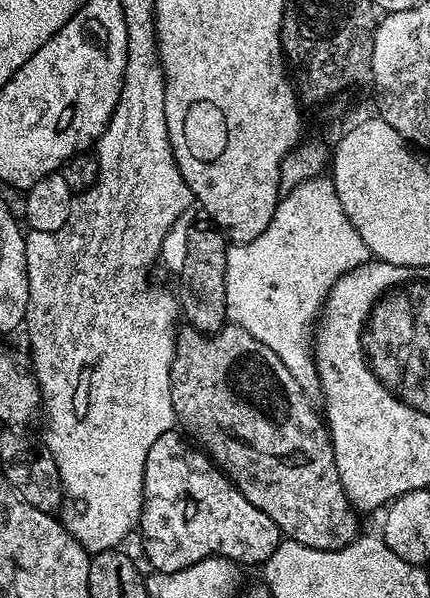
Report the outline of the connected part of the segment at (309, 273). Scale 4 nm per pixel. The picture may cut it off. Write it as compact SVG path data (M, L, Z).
M319 177L304 181L279 198L272 221L268 221L268 229L264 229L256 241L227 246L226 314L229 322L252 333L260 345L268 345L268 349L272 349L272 353L284 361L288 373L296 377L302 390L313 392L318 387L318 373L312 362L306 330L309 327L311 330L312 324L319 318L322 305L338 278L370 258L370 251L360 233L356 233L352 221L348 221L348 213L344 213L344 205L340 205L340 197L336 197L333 178Z

